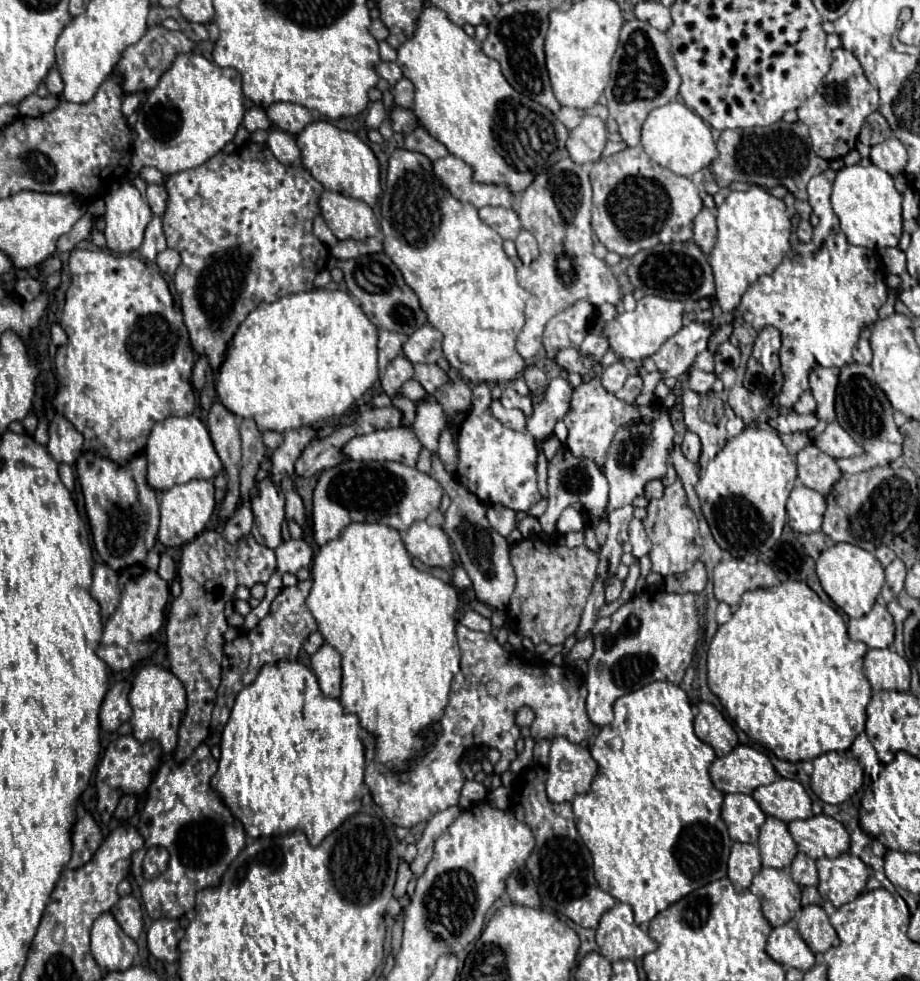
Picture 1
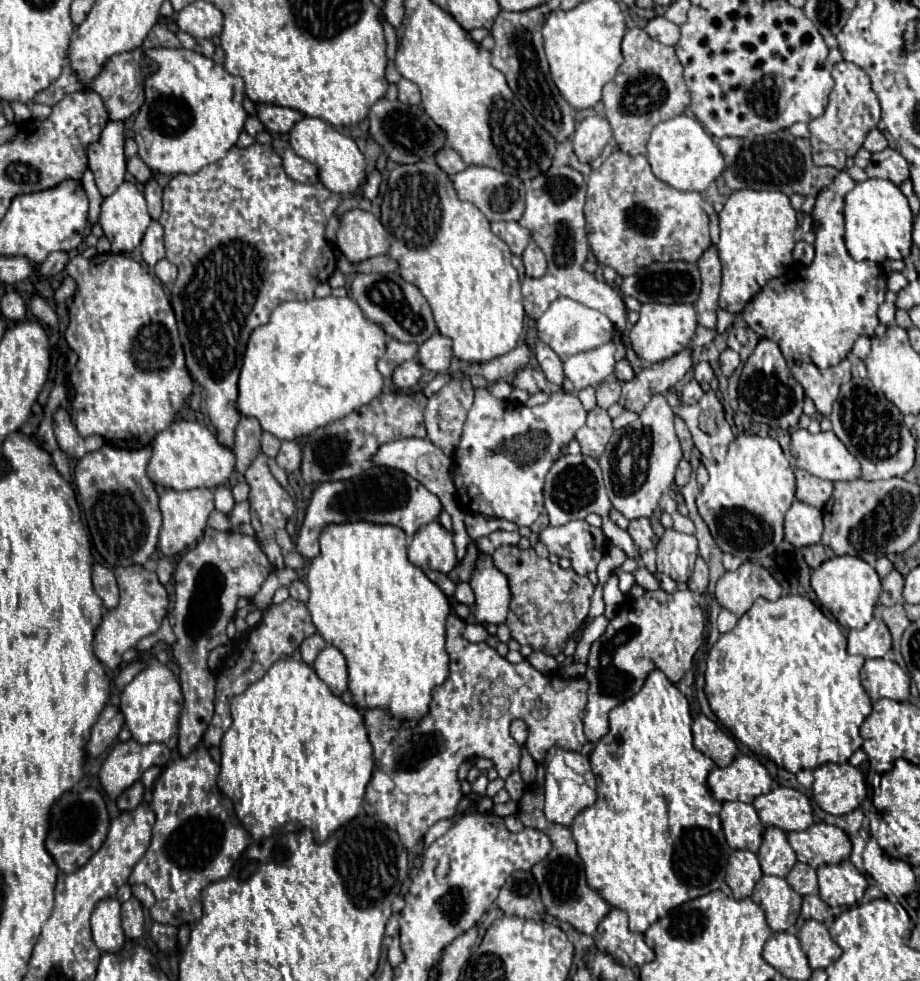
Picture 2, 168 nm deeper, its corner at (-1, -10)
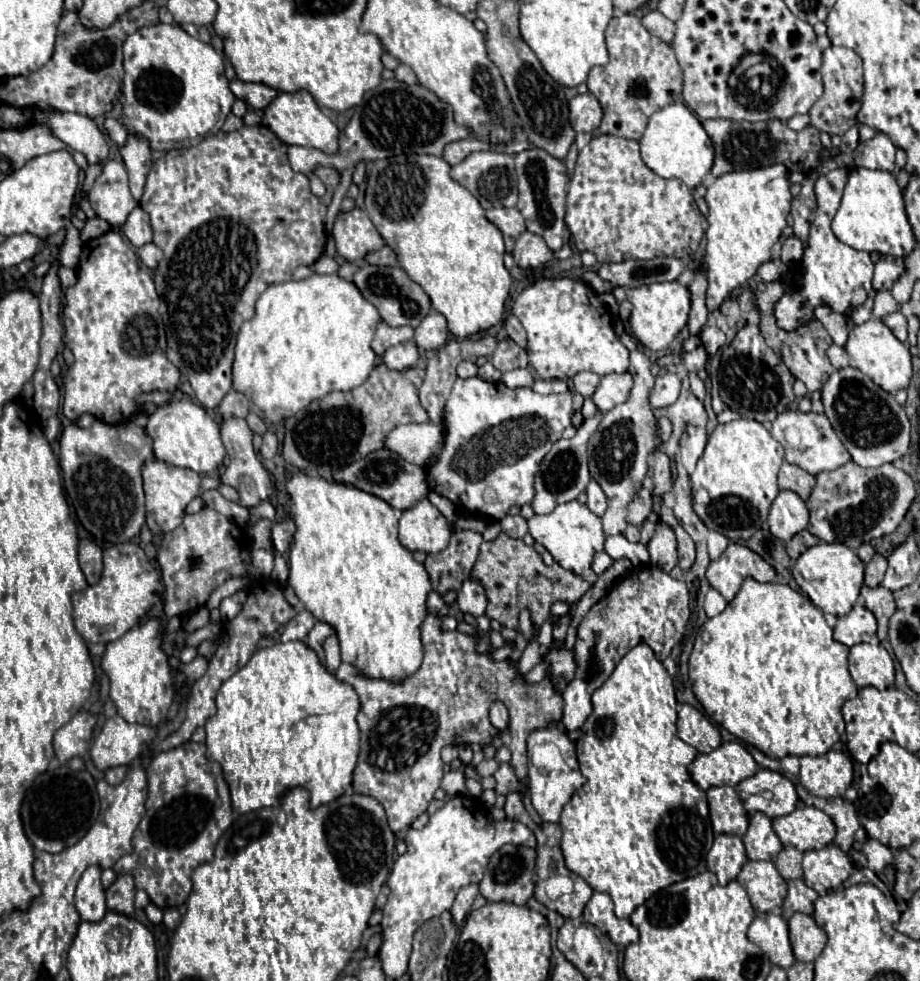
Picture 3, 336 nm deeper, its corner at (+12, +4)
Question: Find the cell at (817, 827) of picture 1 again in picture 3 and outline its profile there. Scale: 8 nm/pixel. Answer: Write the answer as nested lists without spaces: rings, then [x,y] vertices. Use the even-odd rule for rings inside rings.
[[[799,807],[789,815],[775,817],[773,829],[783,845],[793,845],[799,851],[823,849],[835,837],[831,817],[817,807]]]

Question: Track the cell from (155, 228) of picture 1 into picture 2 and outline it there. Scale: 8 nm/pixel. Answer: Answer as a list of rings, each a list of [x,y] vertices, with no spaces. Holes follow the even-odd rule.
[[[152,221],[150,227],[146,229],[140,251],[148,267],[154,267],[160,259],[164,259],[164,229],[158,221]]]

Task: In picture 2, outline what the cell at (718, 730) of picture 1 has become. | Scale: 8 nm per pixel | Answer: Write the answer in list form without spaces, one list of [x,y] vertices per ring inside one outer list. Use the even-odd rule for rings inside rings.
[[[706,715],[696,717],[692,733],[694,733],[694,747],[706,757],[710,757],[718,767],[726,767],[728,763],[732,763],[736,755],[736,743],[712,719],[708,719]]]

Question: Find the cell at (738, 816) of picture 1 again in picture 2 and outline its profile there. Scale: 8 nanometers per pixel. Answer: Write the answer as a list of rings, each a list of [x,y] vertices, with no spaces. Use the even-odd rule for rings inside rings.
[[[724,803],[720,819],[728,845],[732,849],[748,849],[752,853],[758,853],[764,825],[760,823],[758,813],[750,803]]]

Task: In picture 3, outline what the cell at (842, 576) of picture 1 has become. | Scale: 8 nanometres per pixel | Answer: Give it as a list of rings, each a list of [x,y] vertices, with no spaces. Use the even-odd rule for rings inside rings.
[[[819,543],[807,549],[793,565],[793,577],[801,591],[811,599],[811,603],[823,613],[837,617],[847,615],[857,601],[859,589],[863,585],[863,571],[865,563],[843,543]]]

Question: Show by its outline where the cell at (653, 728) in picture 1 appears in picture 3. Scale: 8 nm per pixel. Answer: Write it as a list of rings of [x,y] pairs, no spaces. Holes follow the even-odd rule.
[[[639,643],[627,651],[591,701],[593,713],[577,739],[577,759],[587,781],[563,807],[559,821],[563,829],[561,849],[567,869],[583,877],[593,891],[609,893],[615,903],[615,915],[627,919],[635,907],[643,905],[659,889],[707,871],[705,859],[713,843],[713,829],[705,791],[691,781],[687,771],[697,757],[697,749],[677,736],[679,703],[673,681],[653,649]]]

